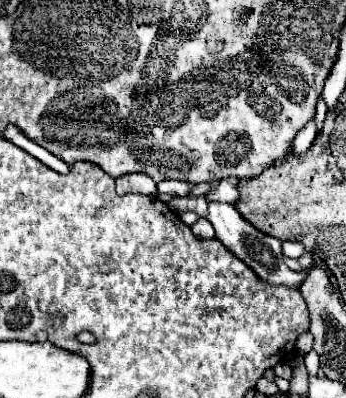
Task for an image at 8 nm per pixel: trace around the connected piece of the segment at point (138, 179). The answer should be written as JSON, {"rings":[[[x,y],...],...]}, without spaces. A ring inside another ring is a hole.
{"rings":[[[129,173],[129,175],[123,175],[119,179],[115,179],[115,191],[119,195],[125,195],[125,193],[143,193],[143,195],[157,195],[157,189],[155,189],[155,183],[151,177],[143,175],[143,173]]]}

